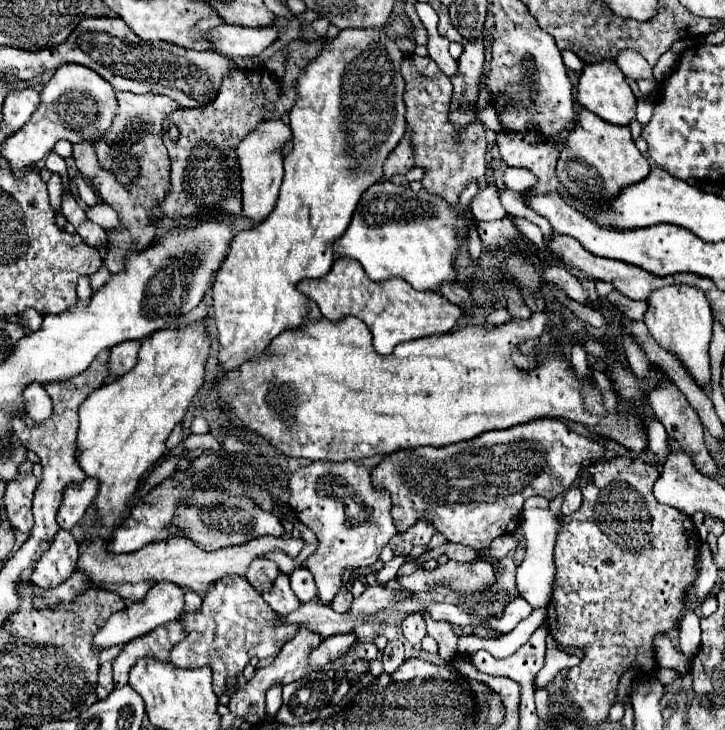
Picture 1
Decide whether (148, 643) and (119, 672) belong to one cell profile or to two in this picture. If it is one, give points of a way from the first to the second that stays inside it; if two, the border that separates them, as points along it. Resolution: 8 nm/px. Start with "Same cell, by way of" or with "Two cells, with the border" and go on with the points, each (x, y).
Same cell, by way of (131, 655)

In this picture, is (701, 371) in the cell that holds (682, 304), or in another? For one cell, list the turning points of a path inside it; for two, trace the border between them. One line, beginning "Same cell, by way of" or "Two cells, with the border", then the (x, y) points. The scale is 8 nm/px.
Same cell, by way of (692, 338)

